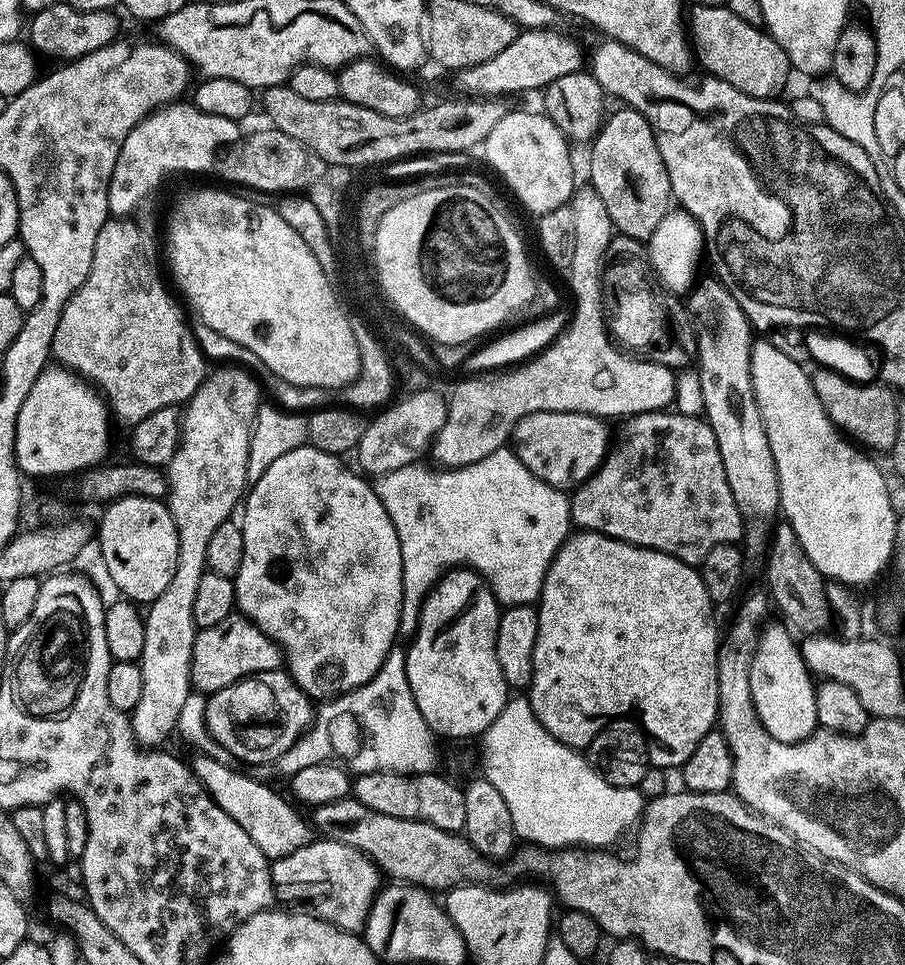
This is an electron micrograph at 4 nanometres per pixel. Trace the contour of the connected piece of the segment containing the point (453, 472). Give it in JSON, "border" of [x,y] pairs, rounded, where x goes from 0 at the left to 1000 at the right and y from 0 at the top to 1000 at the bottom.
{"border":[[[555,463],[517,484],[476,484],[459,479],[421,491],[411,499],[419,524],[427,528],[436,545],[444,572],[445,624],[440,657],[448,661],[460,654],[470,618],[481,608],[487,594],[501,589],[514,587],[528,593],[554,627],[589,627],[597,619],[608,582],[632,549],[627,511],[594,496],[567,465]]]}

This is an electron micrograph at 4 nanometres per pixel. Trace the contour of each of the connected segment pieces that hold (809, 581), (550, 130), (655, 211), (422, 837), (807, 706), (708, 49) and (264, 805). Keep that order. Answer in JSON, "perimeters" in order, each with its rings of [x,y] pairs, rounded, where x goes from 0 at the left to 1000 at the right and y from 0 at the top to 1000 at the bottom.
{"perimeters":[[[[867,539],[859,540],[853,547],[849,564],[849,610],[854,627],[866,638],[865,644],[878,654],[886,657],[912,654],[919,645],[919,633],[914,624],[913,599],[903,591],[903,588],[892,578],[886,570],[881,554]]],[[[567,114],[541,135],[533,150],[533,159],[539,165],[539,170],[561,190],[561,195],[575,206],[575,211],[583,220],[589,220],[592,226],[602,224],[608,218],[624,215],[633,203],[634,190],[632,191],[632,162],[628,159],[629,146],[612,131],[612,126],[600,115],[573,116]]],[[[684,111],[669,123],[651,155],[650,189],[665,206],[680,239],[705,251],[714,251],[743,211],[739,178],[731,168],[724,137],[716,124],[702,112]]],[[[392,827],[370,829],[364,833],[350,833],[344,842],[343,850],[350,859],[354,858],[359,867],[377,870],[380,875],[391,877],[397,883],[402,883],[415,895],[425,909],[438,914],[463,916],[474,922],[494,922],[505,916],[517,914],[535,914],[544,904],[545,892],[534,887],[523,875],[512,865],[494,862],[484,856],[475,856],[465,850],[449,848],[431,848],[431,844],[418,844],[418,839],[409,839],[409,835],[400,835]]],[[[853,646],[843,648],[835,664],[835,675],[831,677],[827,691],[829,723],[831,734],[848,759],[860,769],[876,771],[903,758],[903,710],[886,682],[881,660],[865,646]]],[[[770,3],[766,8],[766,12],[758,17],[758,36],[768,65],[775,66],[781,78],[807,85],[807,89],[820,93],[820,97],[856,101],[873,76],[869,52],[860,48],[857,40],[850,37],[843,28],[822,23],[794,3],[789,6]]],[[[222,781],[213,783],[213,788],[210,788],[212,801],[228,818],[231,827],[242,837],[250,839],[250,844],[254,844],[254,848],[259,848],[259,852],[263,852],[263,856],[272,860],[272,864],[276,864],[281,877],[285,877],[285,881],[290,881],[290,885],[295,887],[297,892],[312,889],[316,885],[325,885],[325,881],[345,874],[347,858],[341,847],[335,846],[330,841],[333,838],[317,824],[314,826],[298,813],[264,800],[255,791],[246,792],[238,785]]]]}

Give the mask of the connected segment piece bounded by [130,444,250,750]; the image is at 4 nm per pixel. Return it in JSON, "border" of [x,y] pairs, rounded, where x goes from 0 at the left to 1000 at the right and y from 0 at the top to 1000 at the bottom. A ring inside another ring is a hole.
{"border":[[[201,461],[194,463],[183,482],[186,495],[186,508],[183,521],[188,533],[192,537],[192,545],[197,549],[197,582],[192,591],[192,599],[188,599],[188,607],[179,611],[173,622],[162,627],[159,638],[159,652],[161,653],[161,665],[157,665],[157,678],[152,685],[155,697],[157,698],[157,719],[152,722],[152,730],[146,734],[144,739],[144,758],[150,770],[160,776],[168,777],[177,771],[186,762],[193,760],[197,742],[208,720],[214,717],[212,711],[212,666],[219,654],[214,645],[214,615],[219,611],[219,599],[228,592],[228,566],[232,562],[232,553],[245,545],[245,541],[262,530],[267,518],[267,511],[272,506],[272,498],[275,496],[276,478],[267,475],[267,468],[261,468],[259,475],[243,475],[230,468],[221,468],[219,479],[214,481],[214,464],[201,466]]]}

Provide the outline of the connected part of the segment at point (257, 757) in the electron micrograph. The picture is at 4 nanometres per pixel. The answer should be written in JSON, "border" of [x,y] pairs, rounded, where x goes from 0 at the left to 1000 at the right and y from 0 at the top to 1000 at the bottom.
{"border":[[[314,694],[284,696],[282,701],[271,701],[270,704],[235,717],[232,721],[233,763],[262,789],[271,788],[274,792],[287,792],[291,788],[304,789],[336,761],[345,749],[346,741],[346,726]]]}

